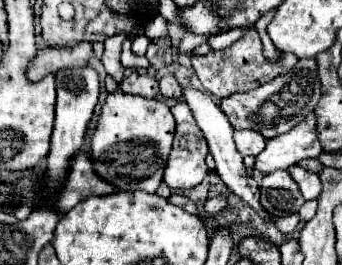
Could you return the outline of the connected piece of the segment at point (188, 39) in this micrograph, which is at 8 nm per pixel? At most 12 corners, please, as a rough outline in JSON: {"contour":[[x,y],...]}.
{"contour":[[184,34],[178,52],[188,54],[194,46],[208,42],[206,36]]}

